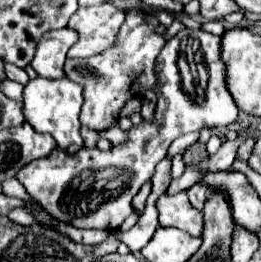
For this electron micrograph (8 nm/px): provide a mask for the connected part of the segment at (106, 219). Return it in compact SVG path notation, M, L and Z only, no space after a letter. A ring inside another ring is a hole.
M182 29L176 37L166 41L156 59L154 71L158 83L154 91L158 105L152 121L142 121L140 125L128 129L126 143L112 145L108 151L82 147L70 155L64 149L54 149L48 157L24 165L16 173L16 179L34 201L64 223L72 223L78 229L118 229L120 223L130 217L132 197L152 179L156 163L166 157L166 151L176 137L204 127L226 127L236 121L240 109L226 87L226 65L220 53L220 37L202 29ZM182 37L188 41L188 55L194 55L196 67L206 71L206 77L196 79L194 95L184 91L182 75L178 71Z

